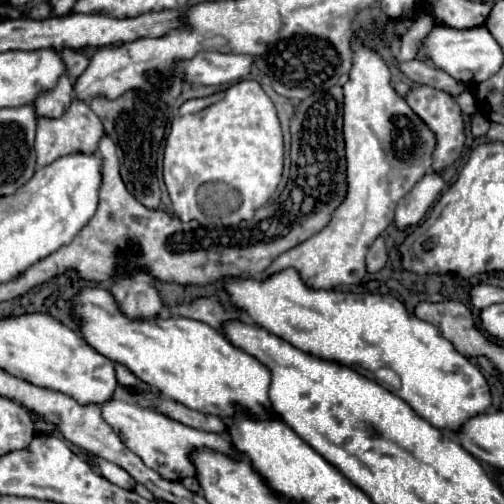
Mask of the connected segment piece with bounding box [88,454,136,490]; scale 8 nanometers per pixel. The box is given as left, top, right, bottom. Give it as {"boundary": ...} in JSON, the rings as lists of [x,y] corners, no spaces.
{"boundary":[[[92,454],[88,456],[88,462],[94,464],[94,468],[96,468],[106,480],[110,480],[112,484],[116,484],[116,486],[120,486],[120,488],[126,488],[126,490],[132,490],[132,488],[136,486],[136,480],[134,480],[126,470],[122,470],[120,466],[112,464],[112,462],[108,462],[108,460],[100,458],[100,456],[92,456]]]}

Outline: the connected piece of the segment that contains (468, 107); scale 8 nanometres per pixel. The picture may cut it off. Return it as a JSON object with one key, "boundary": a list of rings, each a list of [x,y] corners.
{"boundary":[[[464,90],[460,96],[456,96],[456,100],[458,100],[458,104],[460,104],[460,108],[462,108],[462,112],[464,112],[464,114],[472,114],[474,110],[478,110],[474,94],[472,94],[472,92],[468,92],[468,90]]]}

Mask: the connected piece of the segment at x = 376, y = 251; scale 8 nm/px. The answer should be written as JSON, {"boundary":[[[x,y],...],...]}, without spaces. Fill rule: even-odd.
{"boundary":[[[376,238],[376,246],[372,246],[372,252],[370,252],[370,274],[372,272],[378,272],[384,268],[388,260],[388,254],[386,254],[386,246],[384,246],[384,240],[382,238]]]}

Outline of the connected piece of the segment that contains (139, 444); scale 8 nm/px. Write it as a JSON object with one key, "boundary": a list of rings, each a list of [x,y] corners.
{"boundary":[[[110,398],[100,404],[100,412],[102,412],[102,418],[110,424],[110,428],[122,438],[122,442],[134,454],[138,454],[148,468],[156,470],[164,480],[170,480],[170,482],[180,482],[188,476],[194,476],[194,466],[188,460],[188,452],[192,448],[206,446],[206,448],[212,448],[212,450],[218,450],[224,454],[234,454],[234,448],[226,436],[184,426],[184,424],[180,424],[164,414],[158,414],[150,408],[140,408],[134,402]]]}

